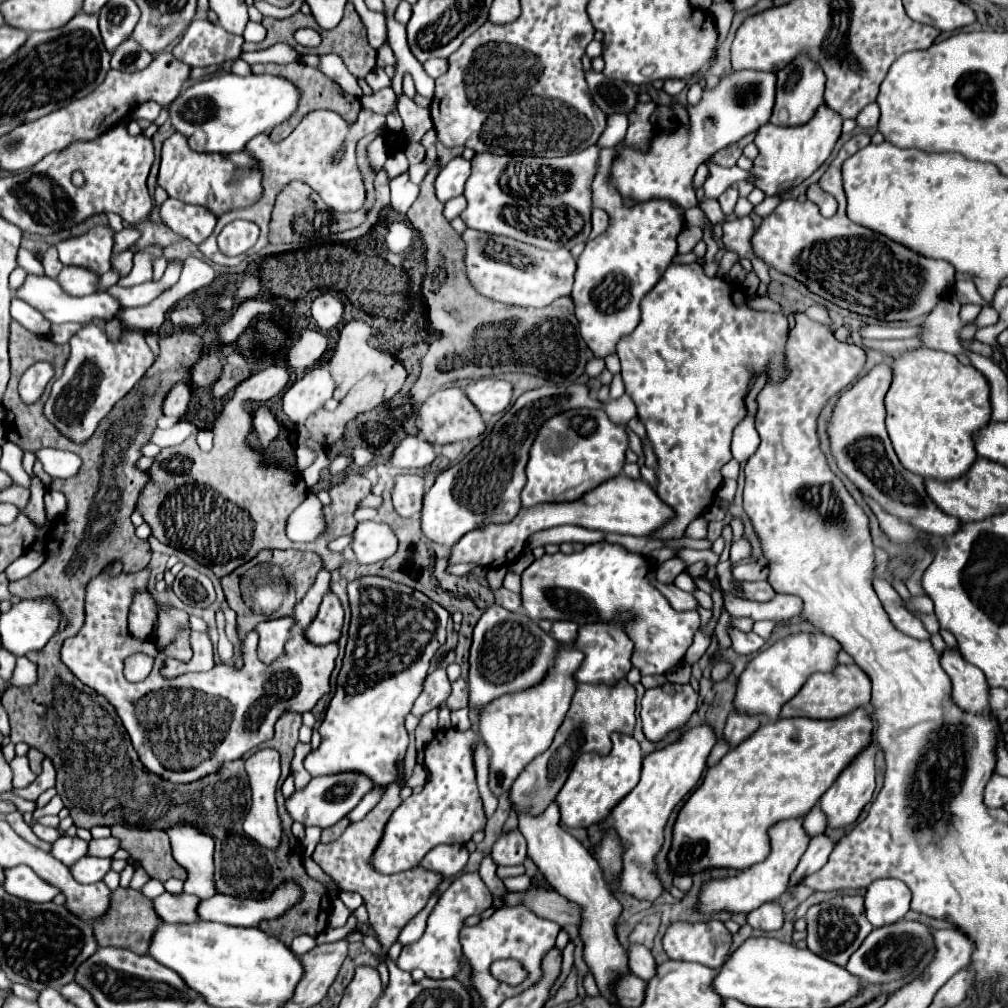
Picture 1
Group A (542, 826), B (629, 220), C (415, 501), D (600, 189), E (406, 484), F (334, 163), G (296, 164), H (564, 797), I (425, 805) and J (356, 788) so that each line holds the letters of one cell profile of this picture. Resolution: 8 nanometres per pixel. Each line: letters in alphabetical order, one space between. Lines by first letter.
A
B D
C E
F G
H
I
J

